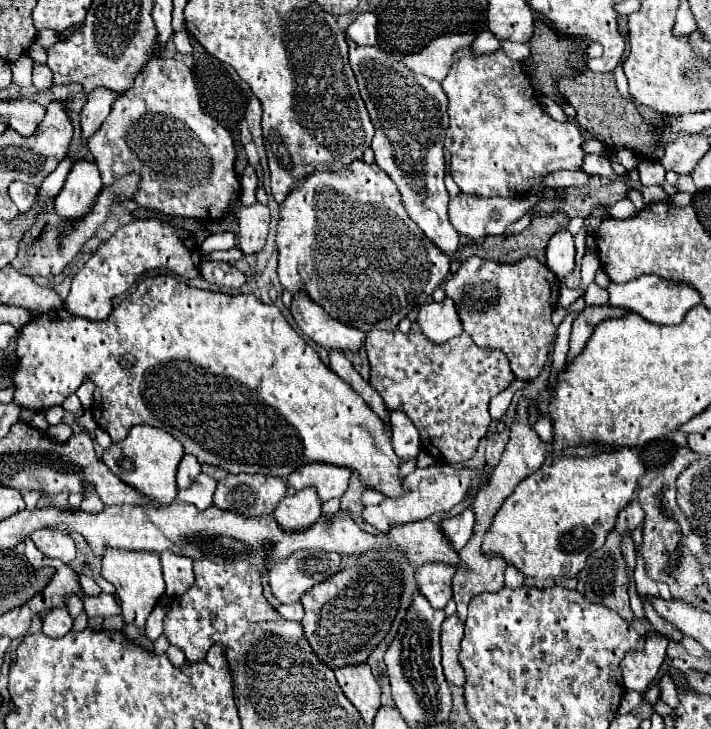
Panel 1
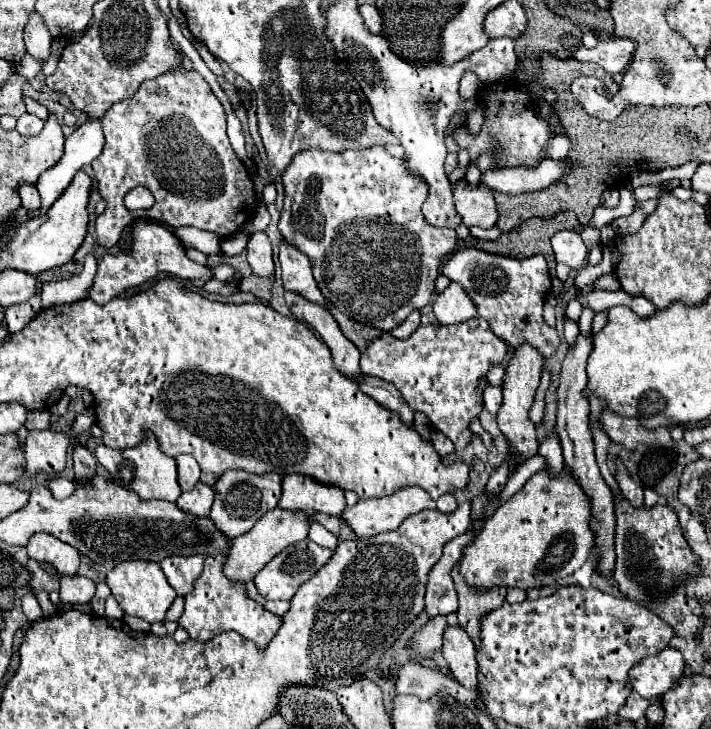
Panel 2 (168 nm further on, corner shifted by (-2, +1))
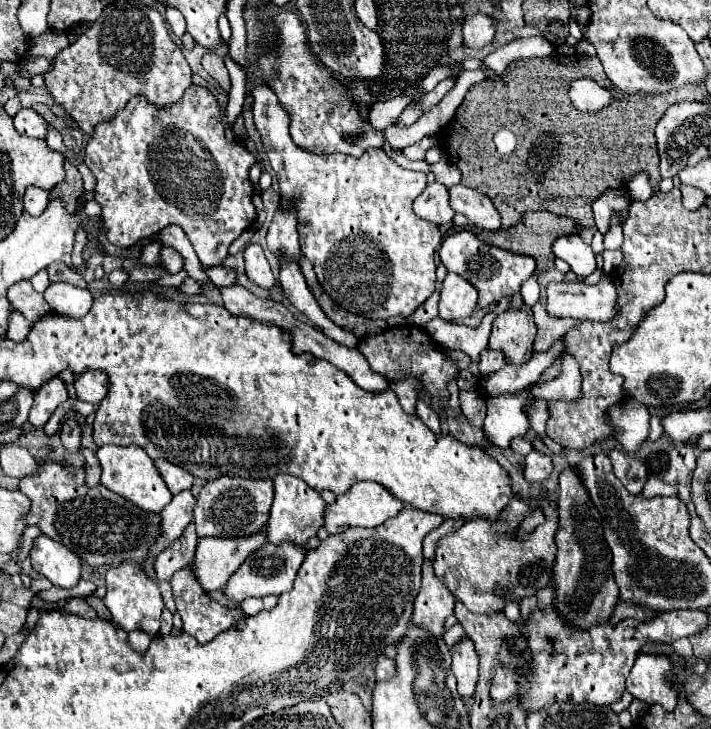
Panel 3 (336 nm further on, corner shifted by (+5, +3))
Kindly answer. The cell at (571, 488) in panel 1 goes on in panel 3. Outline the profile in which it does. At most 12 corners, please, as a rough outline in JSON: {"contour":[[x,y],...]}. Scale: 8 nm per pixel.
{"contour":[[513,497],[443,537],[435,575],[487,615],[551,583],[557,505]]}

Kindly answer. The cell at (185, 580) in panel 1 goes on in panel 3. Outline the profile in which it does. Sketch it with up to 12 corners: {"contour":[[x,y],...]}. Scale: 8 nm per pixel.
{"contour":[[191,523],[171,547],[153,559],[159,583],[189,567],[197,549],[197,533]]}

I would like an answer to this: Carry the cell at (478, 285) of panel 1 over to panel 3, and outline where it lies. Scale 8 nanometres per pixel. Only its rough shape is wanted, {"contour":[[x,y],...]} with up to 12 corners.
{"contour":[[471,231],[445,237],[447,271],[489,311],[503,297],[523,307],[531,257],[489,247]]}

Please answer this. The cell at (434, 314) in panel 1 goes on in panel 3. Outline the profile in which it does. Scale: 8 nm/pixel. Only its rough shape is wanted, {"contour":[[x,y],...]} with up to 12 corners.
{"contour":[[459,275],[441,283],[439,317],[465,319],[473,313],[477,291]]}

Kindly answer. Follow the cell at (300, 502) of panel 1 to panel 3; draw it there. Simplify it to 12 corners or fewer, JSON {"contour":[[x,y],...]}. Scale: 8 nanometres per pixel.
{"contour":[[203,537],[195,575],[205,591],[225,587],[239,565],[267,543]]}

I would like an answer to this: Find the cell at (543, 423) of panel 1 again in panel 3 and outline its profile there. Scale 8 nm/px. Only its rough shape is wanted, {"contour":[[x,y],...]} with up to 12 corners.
{"contour":[[545,453],[525,457],[525,479],[541,483],[551,475],[553,461]]}

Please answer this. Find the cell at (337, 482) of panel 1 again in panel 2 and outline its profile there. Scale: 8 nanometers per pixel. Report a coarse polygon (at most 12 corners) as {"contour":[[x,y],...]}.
{"contour":[[296,473],[282,477],[280,509],[338,517],[342,489]]}

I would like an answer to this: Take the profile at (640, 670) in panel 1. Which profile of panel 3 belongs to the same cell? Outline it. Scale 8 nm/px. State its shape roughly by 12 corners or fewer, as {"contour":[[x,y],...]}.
{"contour":[[641,653],[627,691],[667,711],[677,705],[667,655]]}

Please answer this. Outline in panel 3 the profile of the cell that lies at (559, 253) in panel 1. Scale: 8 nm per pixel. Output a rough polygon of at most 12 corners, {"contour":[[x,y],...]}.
{"contour":[[577,233],[555,239],[555,257],[585,277],[595,255]]}

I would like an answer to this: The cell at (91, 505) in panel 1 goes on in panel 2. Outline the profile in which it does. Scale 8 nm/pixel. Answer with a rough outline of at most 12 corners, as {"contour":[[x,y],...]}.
{"contour":[[84,445],[74,449],[76,481],[96,473],[96,459]]}

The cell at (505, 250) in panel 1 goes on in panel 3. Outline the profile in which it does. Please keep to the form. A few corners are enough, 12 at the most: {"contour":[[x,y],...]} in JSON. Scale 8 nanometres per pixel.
{"contour":[[525,213],[509,229],[471,231],[487,245],[553,269],[551,245],[579,233],[569,217]]}

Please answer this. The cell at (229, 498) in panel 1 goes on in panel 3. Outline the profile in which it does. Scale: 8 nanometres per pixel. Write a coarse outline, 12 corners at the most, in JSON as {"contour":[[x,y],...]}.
{"contour":[[217,477],[195,505],[199,537],[245,537],[273,503],[271,479]]}

